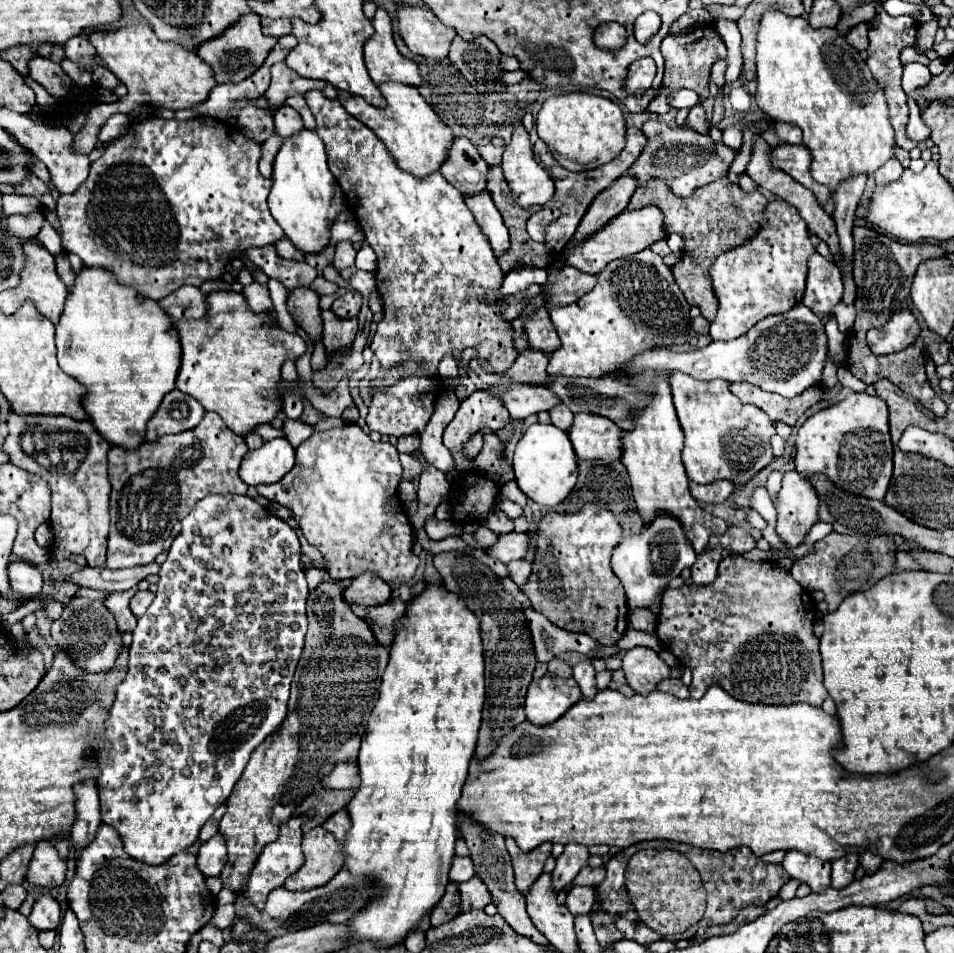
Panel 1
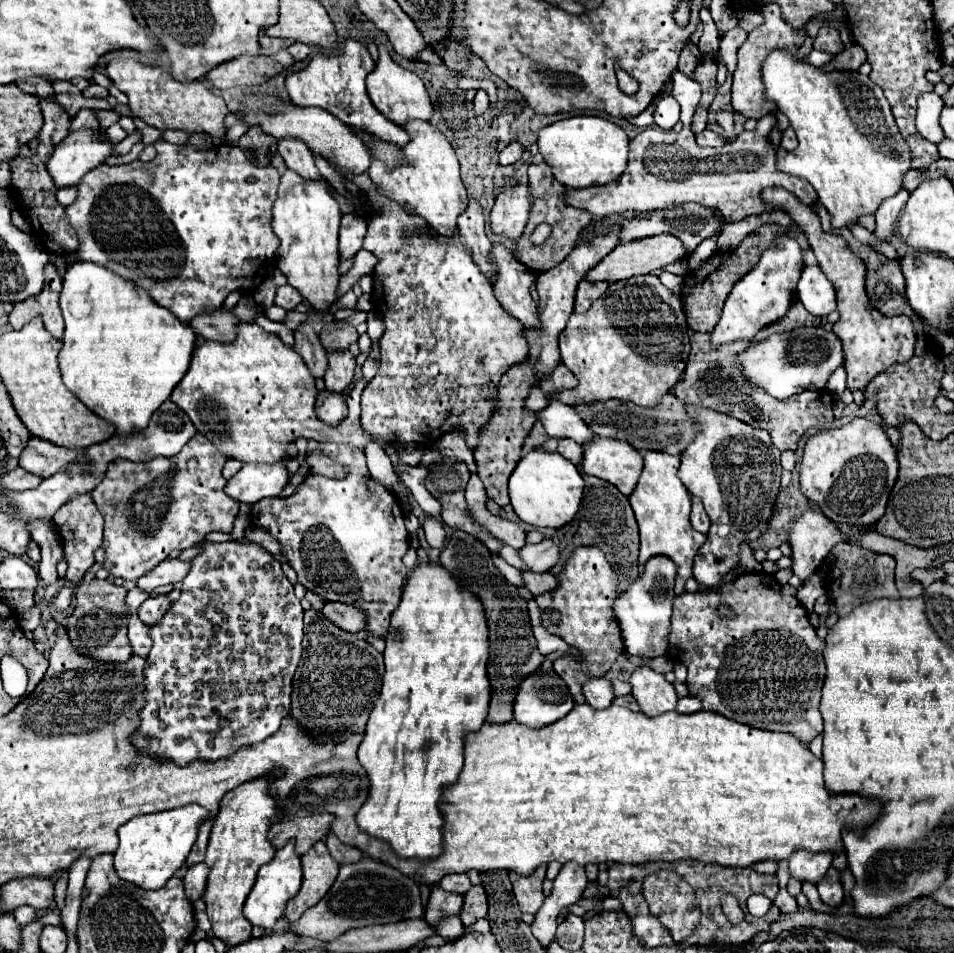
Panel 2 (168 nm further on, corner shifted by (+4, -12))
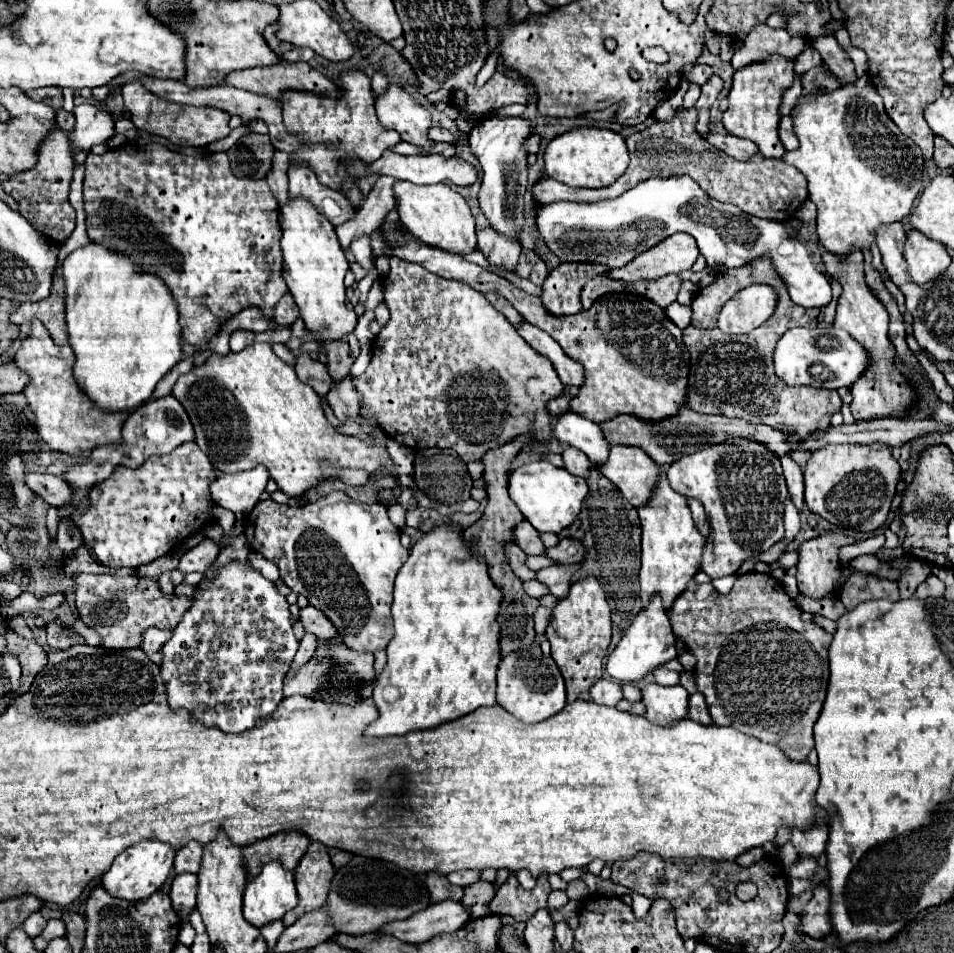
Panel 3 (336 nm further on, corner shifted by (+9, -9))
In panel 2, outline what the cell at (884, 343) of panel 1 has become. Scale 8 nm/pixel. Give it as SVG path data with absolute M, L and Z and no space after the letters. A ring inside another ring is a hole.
M764 188L762 190L762 200L774 208L782 208L796 224L802 228L806 234L814 256L818 260L818 266L826 274L826 278L834 284L836 296L838 296L838 312L840 320L834 324L834 334L842 340L844 348L844 368L848 372L848 388L854 394L854 402L862 404L864 402L864 388L866 384L886 368L898 362L908 362L914 356L914 344L916 344L916 332L914 324L908 316L898 314L894 318L886 318L880 312L874 312L870 308L870 300L864 290L864 276L866 276L866 266L858 256L854 256L848 248L846 242L836 236L828 234L820 226L818 214L812 210L812 206L806 206L804 202L798 202L794 194L790 194L784 188Z

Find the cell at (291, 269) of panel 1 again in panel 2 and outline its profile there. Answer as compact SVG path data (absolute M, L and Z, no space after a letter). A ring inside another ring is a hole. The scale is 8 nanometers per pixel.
M290 284L280 286L280 288L276 290L276 300L274 300L276 306L282 306L282 308L286 308L286 310L294 310L300 302L302 302L302 294L300 294L296 288L292 288Z

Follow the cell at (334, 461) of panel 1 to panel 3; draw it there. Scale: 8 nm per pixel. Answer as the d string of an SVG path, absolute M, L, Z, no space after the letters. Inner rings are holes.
M335 491L317 503L309 503L297 509L287 505L259 501L257 507L245 519L245 537L249 547L275 563L281 573L281 581L297 595L305 595L309 603L325 613L335 625L337 639L353 651L381 651L393 637L393 581L401 565L407 561L409 549L399 543L399 529L389 521L387 507L383 503L357 505L349 495Z

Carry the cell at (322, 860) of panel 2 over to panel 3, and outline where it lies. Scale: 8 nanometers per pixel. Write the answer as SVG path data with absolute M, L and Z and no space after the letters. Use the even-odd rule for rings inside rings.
M313 841L293 873L299 893L299 905L289 913L285 913L283 923L287 927L293 925L305 913L325 905L331 889L331 879L335 875L335 869L327 855L327 847Z

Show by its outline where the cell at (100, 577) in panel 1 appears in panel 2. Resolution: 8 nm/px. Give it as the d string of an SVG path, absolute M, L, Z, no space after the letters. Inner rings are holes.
M164 560L156 568L146 572L144 576L140 576L136 580L136 588L144 590L144 592L152 592L154 588L164 586L164 584L176 584L182 580L182 576L186 576L186 568L188 568L188 562Z

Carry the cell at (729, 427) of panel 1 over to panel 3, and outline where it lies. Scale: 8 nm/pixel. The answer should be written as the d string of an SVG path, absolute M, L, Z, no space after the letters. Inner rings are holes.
M733 439L725 445L705 447L693 455L681 457L667 469L673 491L701 501L707 511L711 535L705 545L703 571L711 577L735 575L747 559L757 559L783 539L783 509L787 485L779 459L761 443Z

